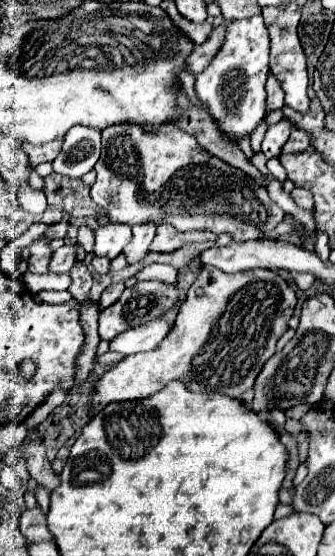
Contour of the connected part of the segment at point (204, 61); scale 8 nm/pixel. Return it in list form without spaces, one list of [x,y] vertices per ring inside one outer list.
[[[216,26],[214,32],[210,34],[210,38],[196,46],[192,56],[188,58],[188,72],[190,74],[200,74],[202,70],[208,68],[208,62],[212,62],[212,58],[216,58],[216,50],[220,48],[220,42],[224,42],[224,26]]]

